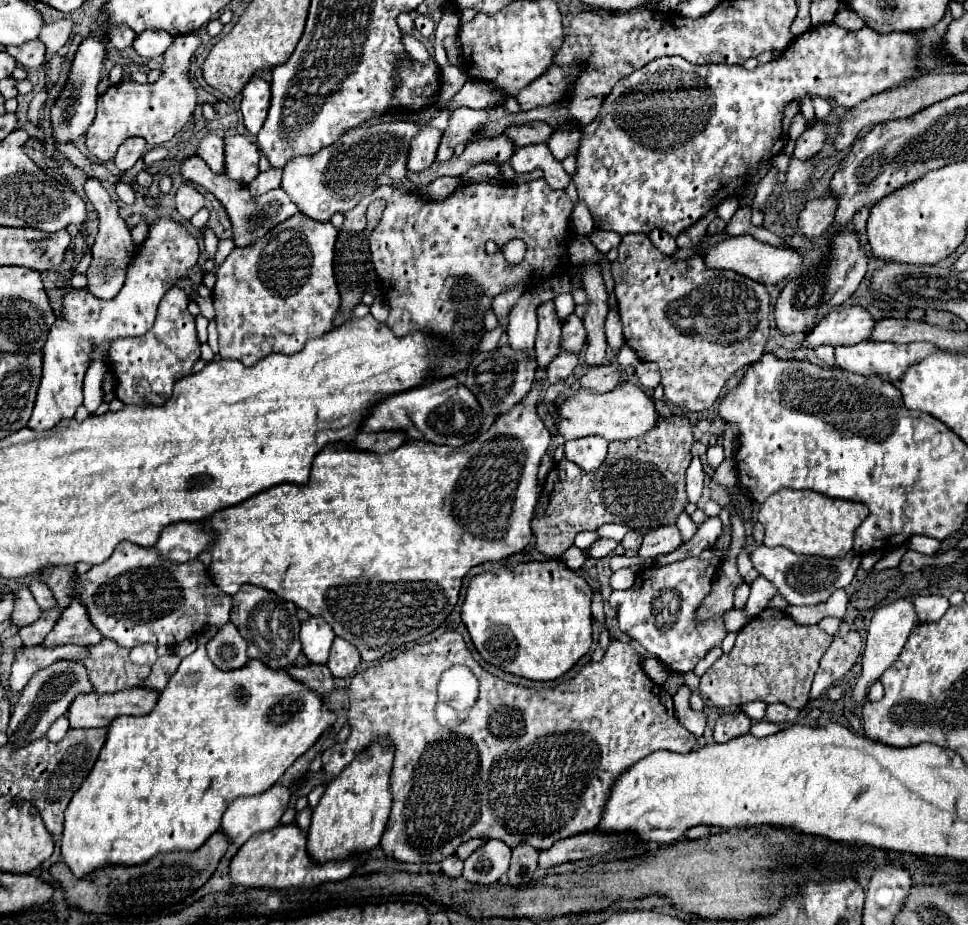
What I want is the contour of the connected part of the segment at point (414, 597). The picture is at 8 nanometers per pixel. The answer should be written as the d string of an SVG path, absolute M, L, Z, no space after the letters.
M540 381L526 395L524 401L520 401L518 405L514 405L514 409L510 409L508 413L498 417L496 423L492 425L492 429L488 433L484 433L482 437L478 437L476 443L460 445L456 449L446 447L446 445L442 447L442 445L434 445L434 443L420 443L420 441L406 441L396 451L384 453L384 455L356 451L354 447L326 447L314 459L312 477L310 477L308 485L282 483L282 485L270 487L270 489L242 501L240 505L228 507L224 511L216 511L210 519L206 519L206 523L216 533L216 543L208 549L212 555L212 565L210 565L212 581L228 595L236 595L244 583L258 585L262 589L274 591L276 595L280 595L286 601L292 601L296 607L306 609L310 615L324 617L326 623L332 627L332 631L338 637L350 641L358 649L362 661L376 661L384 653L432 633L454 611L454 607L458 603L462 579L466 577L466 573L472 567L486 563L486 561L502 561L514 553L524 551L532 541L530 521L534 517L534 507L536 507L536 501L540 495L536 475L538 475L540 459L550 445L550 433L536 413L538 393L540 393Z

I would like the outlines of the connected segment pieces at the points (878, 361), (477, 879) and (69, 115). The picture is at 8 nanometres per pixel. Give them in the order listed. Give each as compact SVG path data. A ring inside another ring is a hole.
M864 341L864 343L856 343L856 345L844 345L844 347L836 347L836 365L840 369L848 369L850 373L860 373L860 375L870 375L870 373L878 373L880 377L884 377L886 381L896 383L900 379L900 375L912 367L914 363L922 361L926 355L934 353L936 347L932 343L908 343L908 345L896 345L896 343L876 343L876 341Z
M490 839L464 861L462 877L480 885L496 883L510 867L510 853L512 849L504 841Z
M90 35L78 47L78 53L76 53L74 63L72 63L70 79L68 79L64 91L60 93L60 99L52 107L52 125L50 127L52 127L54 139L58 143L70 143L70 141L78 139L80 135L86 133L86 129L94 121L96 99L98 99L98 89L96 87L98 87L98 83L102 79L104 51L106 51L106 43L98 35Z

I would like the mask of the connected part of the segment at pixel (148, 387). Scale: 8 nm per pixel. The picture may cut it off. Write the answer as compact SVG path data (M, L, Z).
M172 287L160 301L156 321L152 329L142 337L132 339L116 339L108 347L108 363L116 375L116 397L122 403L134 403L134 405L164 405L172 397L172 385L190 375L194 363L200 359L200 341L196 335L194 317L188 313L188 295L180 287Z

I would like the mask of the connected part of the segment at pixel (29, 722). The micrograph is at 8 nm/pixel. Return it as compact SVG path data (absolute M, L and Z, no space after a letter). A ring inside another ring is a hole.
M62 659L62 661L52 663L50 667L34 673L30 683L20 693L20 699L12 711L10 727L8 727L8 743L26 745L28 741L44 737L48 727L68 711L68 707L80 693L92 693L92 683L88 683L86 669L76 661Z

